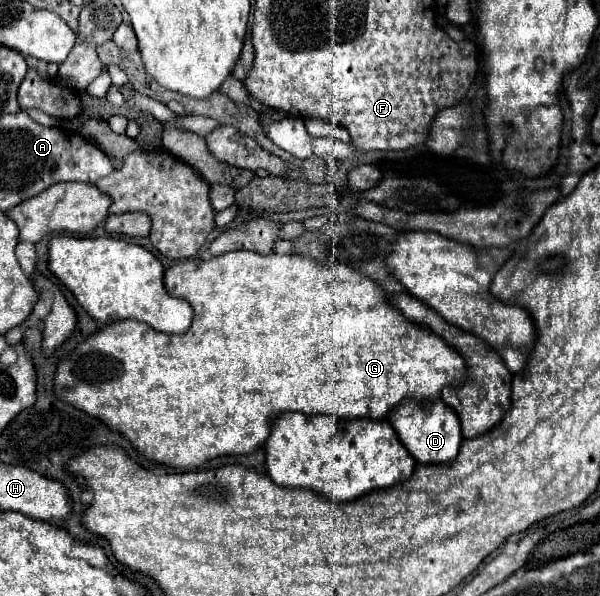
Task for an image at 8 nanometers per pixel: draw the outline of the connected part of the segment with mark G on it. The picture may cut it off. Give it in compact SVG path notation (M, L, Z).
M232 251L232 253L212 257L208 261L202 261L202 259L176 261L172 267L166 269L164 283L170 295L186 299L194 309L194 323L184 335L178 335L178 337L162 335L154 331L152 327L134 320L112 323L104 327L100 333L94 333L82 345L78 345L58 365L56 383L54 383L56 395L60 399L86 411L92 417L102 419L106 425L114 427L126 439L130 439L138 451L142 451L148 459L156 463L192 469L192 467L198 467L202 461L214 459L220 455L252 453L254 449L262 447L264 441L268 439L272 421L276 421L286 411L298 411L298 413L308 413L308 415L328 413L328 415L336 415L342 419L366 417L372 421L382 421L404 399L414 399L418 403L432 403L440 399L440 391L444 391L444 387L460 387L460 383L464 383L464 359L432 329L406 319L402 311L392 305L388 293L380 287L378 281L368 279L366 275L360 275L358 271L352 271L352 267L344 263L322 265L302 255L278 255L278 253L260 255L254 251Z

